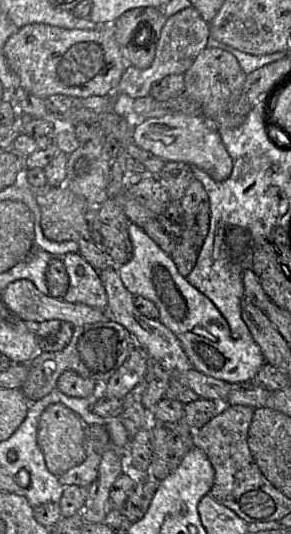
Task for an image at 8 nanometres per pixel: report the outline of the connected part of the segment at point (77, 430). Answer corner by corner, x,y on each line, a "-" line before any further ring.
53,404
44,410
38,425
37,442
47,469
57,477
85,459
85,425
75,412
63,404

